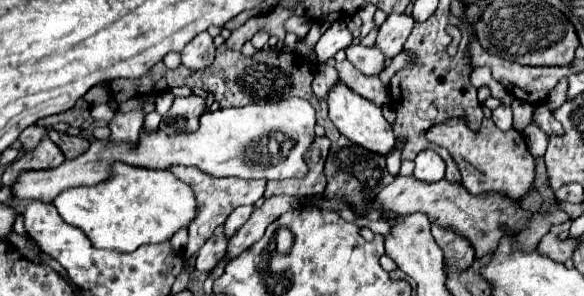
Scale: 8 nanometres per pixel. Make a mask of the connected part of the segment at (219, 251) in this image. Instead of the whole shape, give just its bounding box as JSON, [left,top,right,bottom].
[196,225,226,273]

